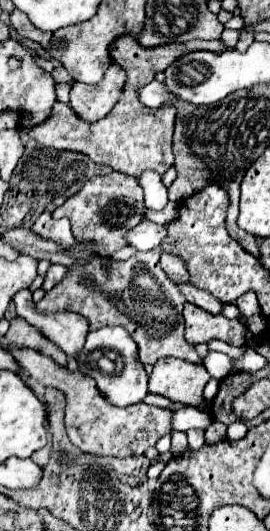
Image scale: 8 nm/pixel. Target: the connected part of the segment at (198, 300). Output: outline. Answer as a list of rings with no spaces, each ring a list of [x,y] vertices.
[[[179,282],[177,286],[179,286],[179,290],[183,292],[183,296],[187,298],[187,302],[203,308],[203,310],[209,312],[209,314],[221,314],[221,312],[223,312],[223,302],[217,300],[215,296],[211,296],[209,292],[203,292],[203,290],[199,290],[199,288],[191,288],[189,282],[187,282],[187,284]]]

